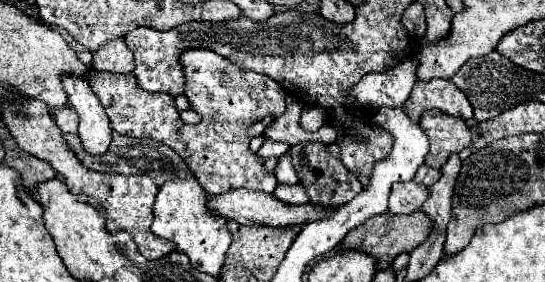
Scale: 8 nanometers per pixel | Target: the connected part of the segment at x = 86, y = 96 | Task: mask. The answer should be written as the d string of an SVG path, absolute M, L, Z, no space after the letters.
M64 74L62 84L70 104L80 116L78 134L82 138L84 150L88 150L90 154L104 154L110 146L110 132L112 132L104 106L92 92L88 80L76 78L76 76L72 78Z

